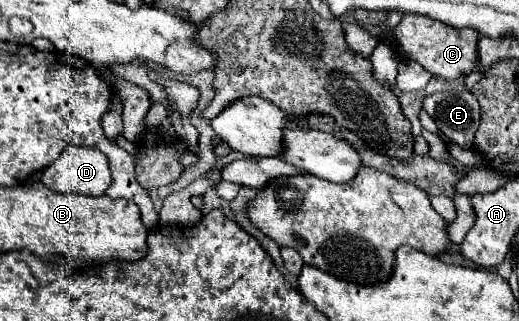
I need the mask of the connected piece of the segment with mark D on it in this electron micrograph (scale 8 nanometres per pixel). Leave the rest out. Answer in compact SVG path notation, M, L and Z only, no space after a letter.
M67 146L63 154L43 170L41 182L59 192L75 192L75 194L89 194L89 196L103 196L105 190L111 186L111 168L109 160L103 152L91 150L91 148L77 148L77 146Z

